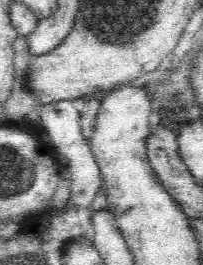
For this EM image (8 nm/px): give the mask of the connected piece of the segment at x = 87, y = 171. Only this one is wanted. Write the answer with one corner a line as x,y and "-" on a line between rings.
60,101
57,104
41,105
37,110
40,114
39,126
42,126
47,133
47,143
55,154
65,156
71,164
66,171
71,172
71,195
68,199
67,209
85,209
91,207
93,196
97,189
102,187
100,172
90,151
88,140
81,134
81,124
79,124
79,112
73,108
72,101

